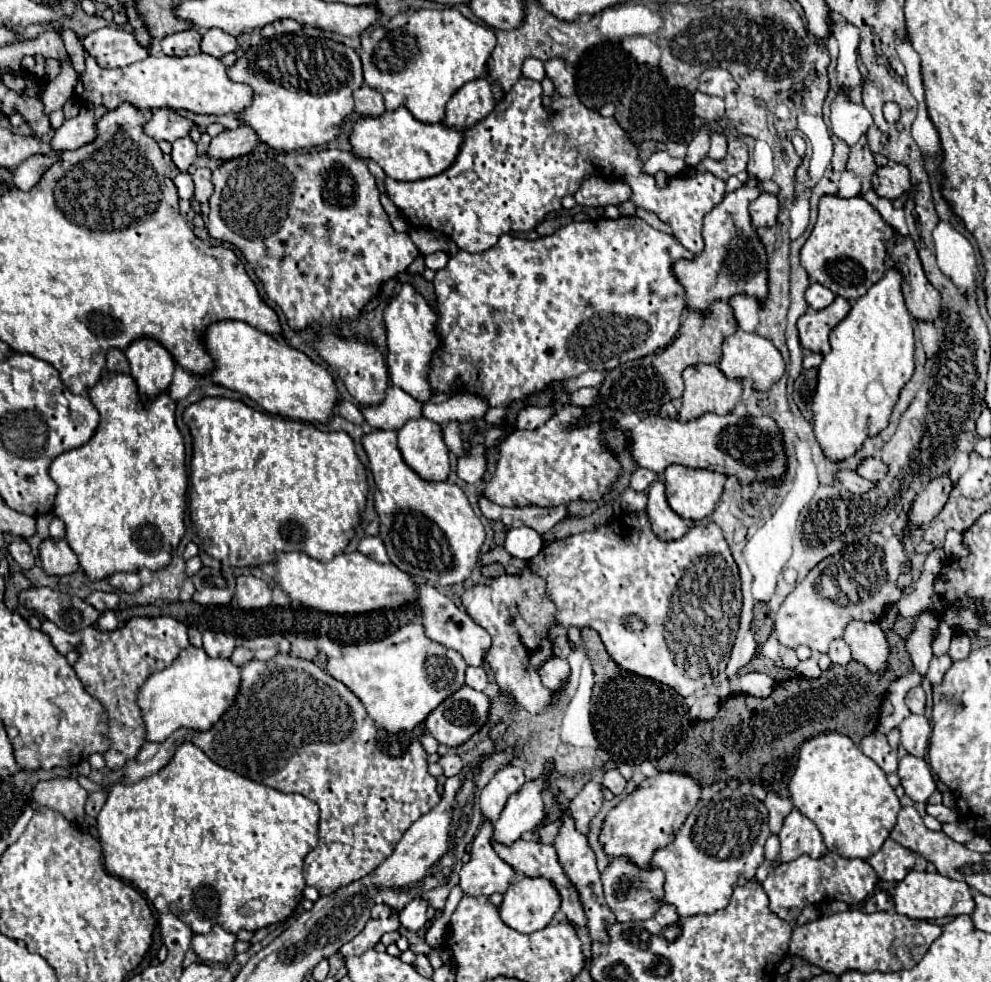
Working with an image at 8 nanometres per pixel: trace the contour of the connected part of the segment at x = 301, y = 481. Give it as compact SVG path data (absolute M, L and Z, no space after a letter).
M203 398L191 404L183 412L183 422L193 436L189 512L209 556L229 566L257 566L273 562L273 552L299 550L329 562L345 550L367 502L365 466L359 462L347 432L323 432L313 424L269 416L229 398Z

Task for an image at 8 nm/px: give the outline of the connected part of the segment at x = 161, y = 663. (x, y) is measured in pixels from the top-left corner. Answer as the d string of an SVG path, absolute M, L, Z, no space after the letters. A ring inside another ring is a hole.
M133 618L121 630L99 632L97 628L85 628L83 632L69 634L59 630L49 620L43 622L41 630L51 638L51 644L59 654L67 654L69 650L79 650L79 660L73 666L77 676L81 678L85 690L97 698L107 712L107 740L109 750L105 752L105 762L109 770L123 768L127 760L131 760L145 742L145 728L137 708L137 692L147 676L167 668L177 654L189 646L187 626L175 618Z

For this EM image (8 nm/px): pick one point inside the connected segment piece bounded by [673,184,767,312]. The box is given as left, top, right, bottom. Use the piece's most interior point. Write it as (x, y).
(733, 262)

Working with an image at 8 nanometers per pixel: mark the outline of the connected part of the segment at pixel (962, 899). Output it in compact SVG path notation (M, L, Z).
M911 870L903 882L895 886L895 912L913 920L935 920L943 916L961 916L971 914L975 904L971 896L971 888L965 882L951 880L937 872L915 872Z

